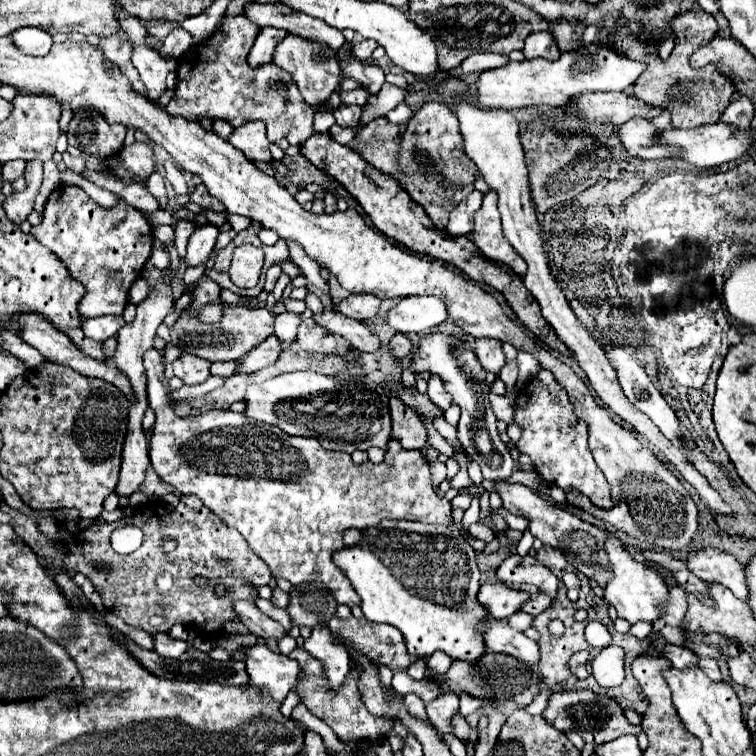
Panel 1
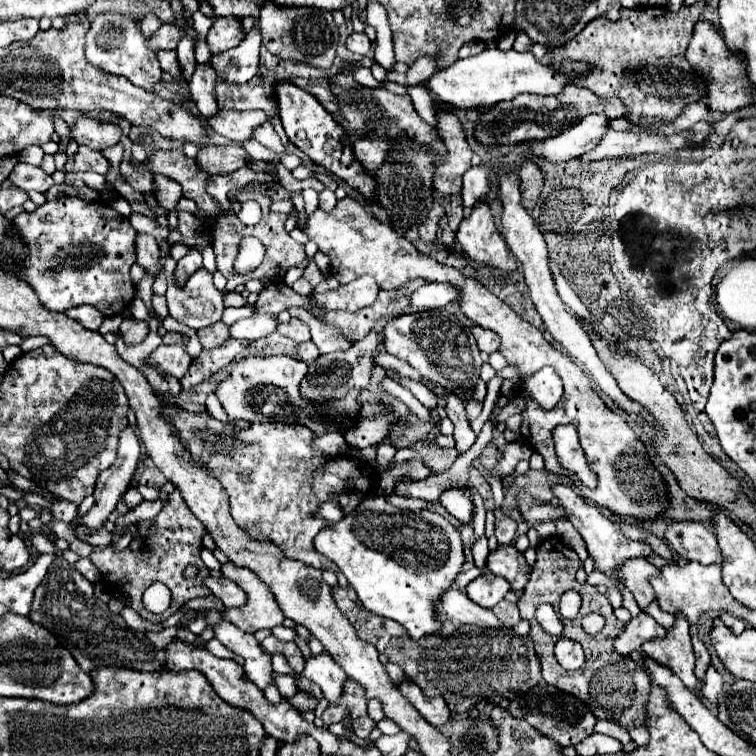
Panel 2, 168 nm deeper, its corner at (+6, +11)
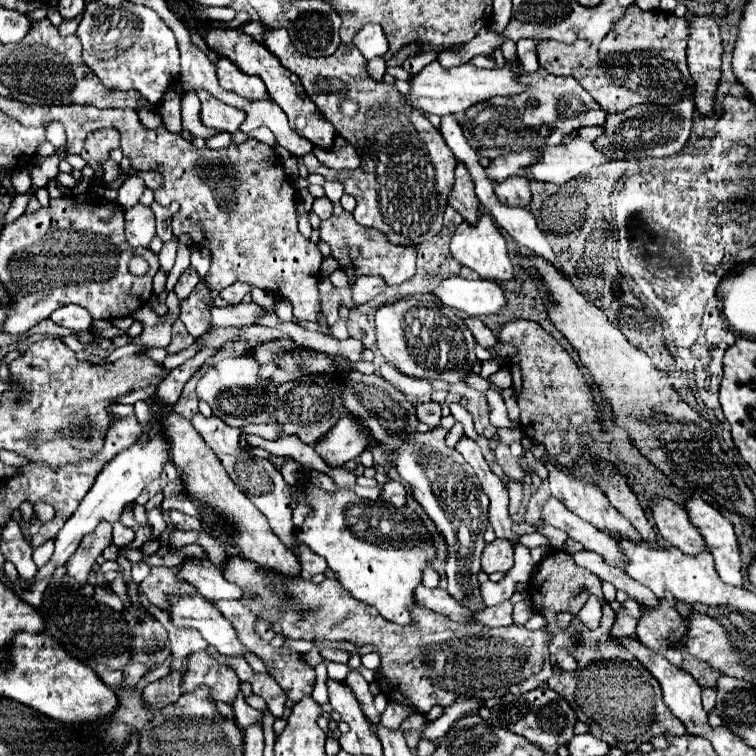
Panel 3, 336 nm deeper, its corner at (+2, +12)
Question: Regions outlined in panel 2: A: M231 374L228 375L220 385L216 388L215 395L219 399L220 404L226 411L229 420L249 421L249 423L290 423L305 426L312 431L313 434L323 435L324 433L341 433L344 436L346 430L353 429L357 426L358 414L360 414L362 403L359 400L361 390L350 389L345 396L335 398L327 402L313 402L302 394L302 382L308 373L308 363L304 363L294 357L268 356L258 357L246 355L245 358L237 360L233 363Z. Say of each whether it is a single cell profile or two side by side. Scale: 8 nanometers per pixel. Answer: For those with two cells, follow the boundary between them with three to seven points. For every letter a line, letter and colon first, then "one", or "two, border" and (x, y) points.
A: one

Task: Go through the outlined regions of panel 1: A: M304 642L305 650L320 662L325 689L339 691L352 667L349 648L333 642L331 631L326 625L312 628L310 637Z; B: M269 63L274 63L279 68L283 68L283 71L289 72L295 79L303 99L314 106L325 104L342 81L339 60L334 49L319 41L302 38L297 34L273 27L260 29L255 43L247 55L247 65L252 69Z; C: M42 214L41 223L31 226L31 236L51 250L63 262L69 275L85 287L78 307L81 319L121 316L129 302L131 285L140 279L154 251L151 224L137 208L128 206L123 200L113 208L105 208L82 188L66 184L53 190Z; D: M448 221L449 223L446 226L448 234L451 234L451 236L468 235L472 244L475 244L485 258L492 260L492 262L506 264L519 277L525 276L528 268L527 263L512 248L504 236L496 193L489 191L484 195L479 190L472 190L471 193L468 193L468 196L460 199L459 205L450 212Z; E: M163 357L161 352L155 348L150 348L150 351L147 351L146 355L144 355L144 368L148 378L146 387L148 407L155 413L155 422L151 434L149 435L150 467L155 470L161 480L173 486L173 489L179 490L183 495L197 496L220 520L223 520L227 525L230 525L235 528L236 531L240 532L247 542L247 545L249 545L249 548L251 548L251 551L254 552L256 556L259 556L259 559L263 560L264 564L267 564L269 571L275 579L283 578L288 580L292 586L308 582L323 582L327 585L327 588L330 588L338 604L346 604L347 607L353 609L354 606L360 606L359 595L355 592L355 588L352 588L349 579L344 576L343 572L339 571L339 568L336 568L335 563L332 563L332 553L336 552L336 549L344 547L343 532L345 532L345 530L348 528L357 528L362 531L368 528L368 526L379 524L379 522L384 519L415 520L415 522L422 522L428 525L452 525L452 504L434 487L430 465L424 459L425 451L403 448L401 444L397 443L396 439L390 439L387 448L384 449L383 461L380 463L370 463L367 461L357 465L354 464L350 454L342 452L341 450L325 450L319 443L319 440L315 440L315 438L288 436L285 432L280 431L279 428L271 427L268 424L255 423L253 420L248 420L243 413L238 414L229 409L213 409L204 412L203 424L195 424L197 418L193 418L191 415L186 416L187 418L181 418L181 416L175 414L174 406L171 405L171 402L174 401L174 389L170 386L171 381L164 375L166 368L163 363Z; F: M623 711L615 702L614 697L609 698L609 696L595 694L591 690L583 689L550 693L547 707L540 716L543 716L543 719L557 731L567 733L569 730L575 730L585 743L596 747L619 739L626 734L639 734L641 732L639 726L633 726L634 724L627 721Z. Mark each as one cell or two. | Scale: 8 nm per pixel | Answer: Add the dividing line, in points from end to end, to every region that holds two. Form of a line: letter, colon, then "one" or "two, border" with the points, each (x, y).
A: one
B: two, border (288, 33), (275, 45), (271, 53), (272, 62)
C: one
D: two, border (484, 195), (481, 205), (473, 214), (473, 226), (469, 235)
E: one
F: one

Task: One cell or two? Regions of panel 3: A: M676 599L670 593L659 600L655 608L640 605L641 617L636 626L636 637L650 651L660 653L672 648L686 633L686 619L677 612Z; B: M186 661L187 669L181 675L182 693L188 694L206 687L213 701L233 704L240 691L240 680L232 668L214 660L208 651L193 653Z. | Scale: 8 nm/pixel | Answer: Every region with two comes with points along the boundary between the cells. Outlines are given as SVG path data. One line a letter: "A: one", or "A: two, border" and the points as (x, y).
A: one
B: one

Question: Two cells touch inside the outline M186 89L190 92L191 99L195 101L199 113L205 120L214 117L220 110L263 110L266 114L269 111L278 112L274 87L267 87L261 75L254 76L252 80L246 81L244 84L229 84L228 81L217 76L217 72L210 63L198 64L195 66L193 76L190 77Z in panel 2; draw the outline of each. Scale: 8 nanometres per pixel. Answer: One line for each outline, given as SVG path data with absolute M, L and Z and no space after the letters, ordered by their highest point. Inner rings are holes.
M210 63L195 66L193 76L187 83L186 89L190 92L191 99L195 101L199 113L206 119L214 117L220 111L215 98L215 82L217 72Z
M256 75L250 81L244 84L229 84L225 79L217 76L215 82L215 98L218 103L219 110L263 110L264 113L269 111L278 112L278 104L274 94L274 87L267 87L263 77Z

